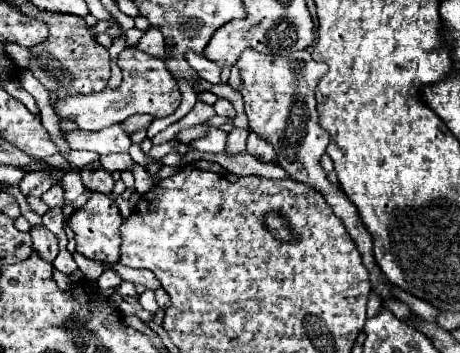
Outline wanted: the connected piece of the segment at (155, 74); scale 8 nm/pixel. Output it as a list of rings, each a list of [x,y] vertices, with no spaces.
[[[124,48],[118,56],[118,66],[122,70],[122,84],[118,88],[104,88],[102,92],[90,96],[68,96],[56,102],[56,112],[60,118],[74,120],[82,130],[102,130],[124,122],[134,114],[150,114],[154,118],[170,116],[180,104],[178,82],[170,78],[164,62],[152,54],[138,48]]]

